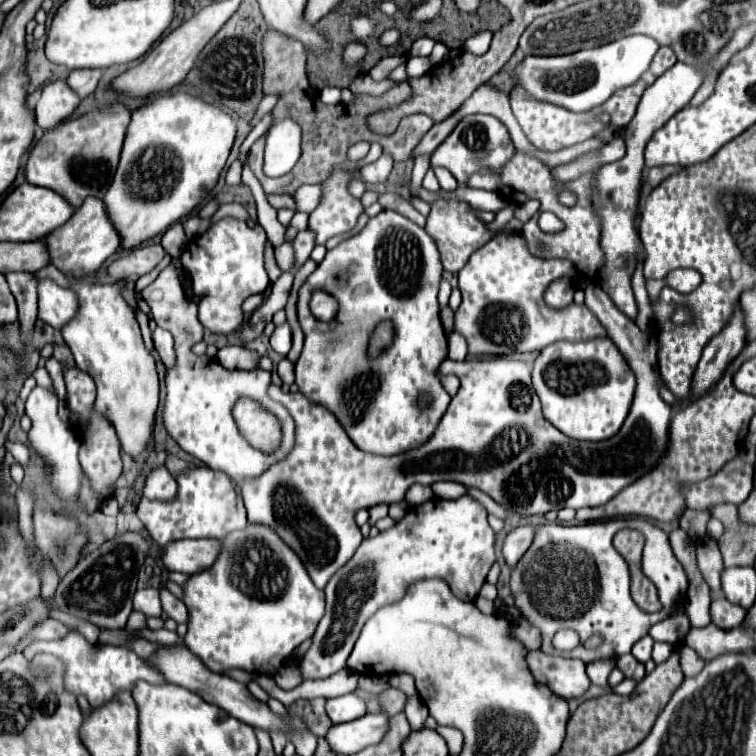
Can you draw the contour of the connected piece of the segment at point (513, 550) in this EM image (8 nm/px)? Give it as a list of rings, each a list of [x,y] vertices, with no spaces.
[[[522,526],[522,528],[514,528],[508,532],[502,552],[504,552],[504,558],[510,566],[514,566],[522,558],[524,550],[528,550],[532,546],[534,532],[536,532],[534,526]]]

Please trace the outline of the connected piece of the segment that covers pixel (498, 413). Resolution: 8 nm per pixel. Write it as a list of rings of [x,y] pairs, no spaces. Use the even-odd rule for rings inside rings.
[[[588,284],[584,289],[585,305],[596,314],[616,348],[624,354],[628,366],[636,374],[636,392],[622,424],[620,432],[612,440],[602,442],[580,442],[564,436],[556,430],[544,416],[540,408],[540,400],[530,382],[532,366],[522,360],[506,360],[506,358],[490,358],[490,360],[464,360],[450,362],[450,372],[460,378],[460,390],[452,398],[446,414],[442,416],[434,438],[424,446],[402,452],[396,456],[376,456],[358,450],[348,438],[346,430],[340,426],[336,416],[328,412],[322,404],[308,400],[302,392],[284,394],[280,386],[271,384],[268,395],[282,402],[288,412],[296,418],[296,446],[288,454],[288,458],[270,466],[258,478],[244,480],[240,484],[240,492],[244,498],[244,506],[248,510],[248,522],[260,522],[272,526],[280,538],[292,546],[292,550],[304,562],[310,578],[318,588],[324,588],[326,582],[336,574],[356,552],[363,540],[363,535],[356,526],[356,512],[360,508],[372,508],[376,504],[394,504],[402,502],[406,490],[412,484],[434,484],[440,480],[454,480],[468,488],[478,488],[492,496],[504,508],[520,514],[546,514],[550,510],[562,508],[584,508],[584,506],[600,506],[612,500],[624,486],[632,484],[632,480],[646,474],[668,446],[668,426],[672,408],[660,398],[660,372],[658,372],[658,338],[654,334],[644,334],[634,320],[626,318],[608,298],[608,294],[596,284]],[[510,430],[526,436],[526,442],[512,442]]]

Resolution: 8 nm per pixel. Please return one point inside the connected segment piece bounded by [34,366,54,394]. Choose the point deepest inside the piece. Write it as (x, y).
(42, 377)

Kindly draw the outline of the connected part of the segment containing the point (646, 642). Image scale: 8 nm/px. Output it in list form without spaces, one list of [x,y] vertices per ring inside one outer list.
[[[644,636],[640,642],[636,642],[636,646],[632,648],[632,654],[640,662],[648,662],[652,658],[652,646],[654,646],[654,640],[650,636]]]

